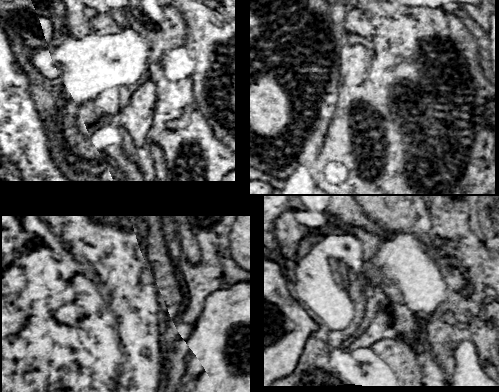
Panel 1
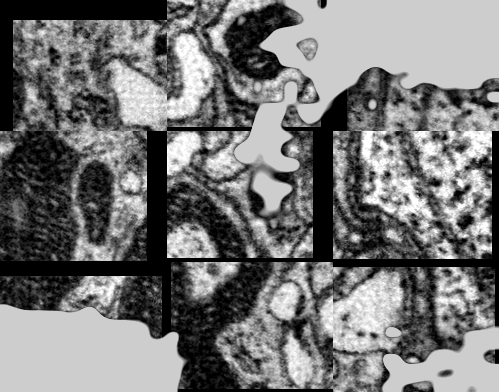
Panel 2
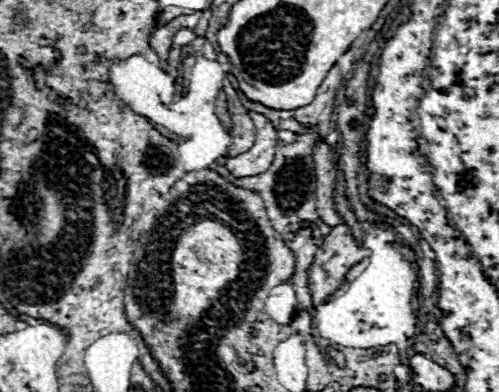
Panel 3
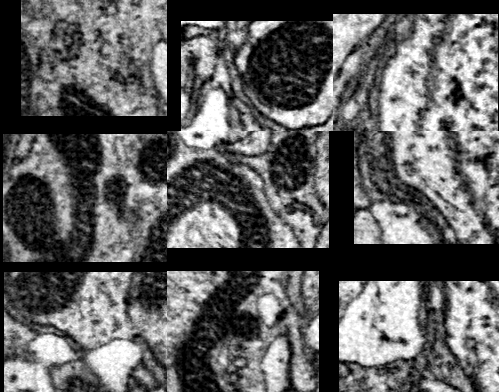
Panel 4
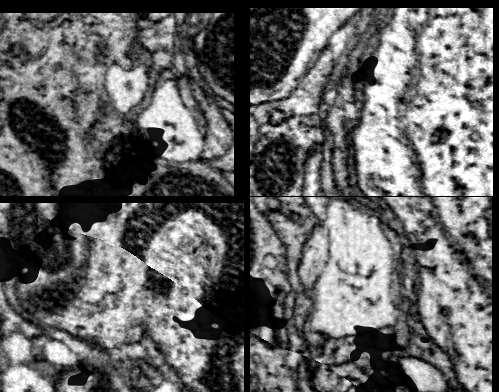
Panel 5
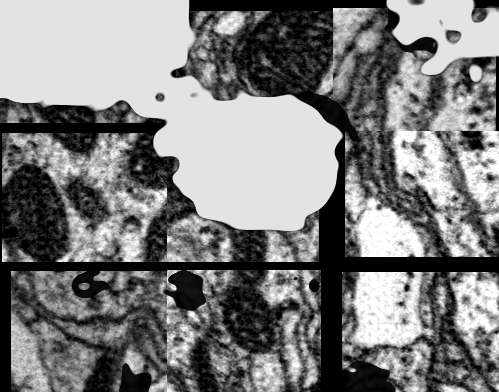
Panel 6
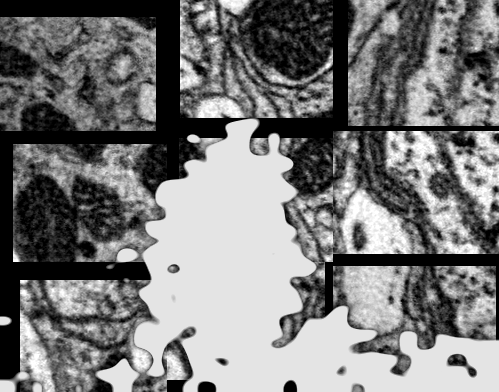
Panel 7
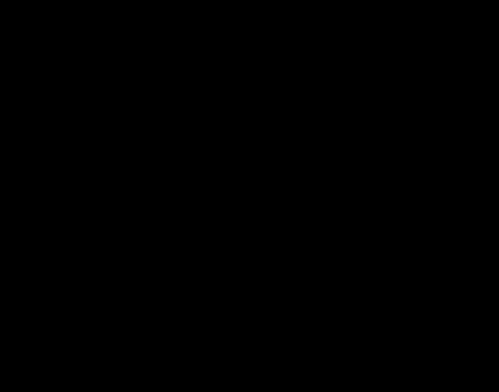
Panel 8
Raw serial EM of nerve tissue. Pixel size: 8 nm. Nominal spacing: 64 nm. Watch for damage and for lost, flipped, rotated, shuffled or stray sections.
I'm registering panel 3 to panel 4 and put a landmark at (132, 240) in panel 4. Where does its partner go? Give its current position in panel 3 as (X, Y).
(129, 238)

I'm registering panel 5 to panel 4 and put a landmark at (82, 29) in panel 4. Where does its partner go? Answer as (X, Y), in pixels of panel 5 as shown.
(32, 48)

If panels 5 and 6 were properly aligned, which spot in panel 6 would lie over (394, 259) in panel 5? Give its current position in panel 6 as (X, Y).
(426, 277)

